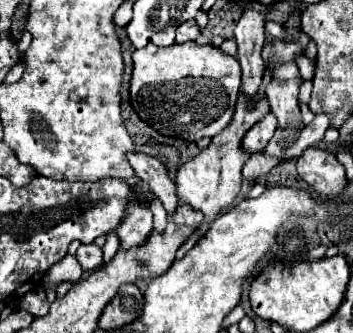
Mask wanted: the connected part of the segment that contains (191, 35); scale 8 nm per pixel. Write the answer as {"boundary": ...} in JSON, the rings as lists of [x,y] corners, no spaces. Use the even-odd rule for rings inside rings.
{"boundary":[[[189,19],[185,23],[181,23],[177,27],[177,43],[187,43],[187,41],[195,41],[199,37],[199,25],[195,23],[195,19]]]}

